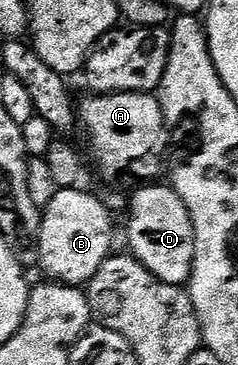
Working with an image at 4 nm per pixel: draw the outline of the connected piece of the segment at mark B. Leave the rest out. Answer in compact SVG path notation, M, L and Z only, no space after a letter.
M59 188L56 198L42 212L38 235L38 264L51 281L85 286L100 270L114 244L114 220L111 209L101 199L82 188Z

